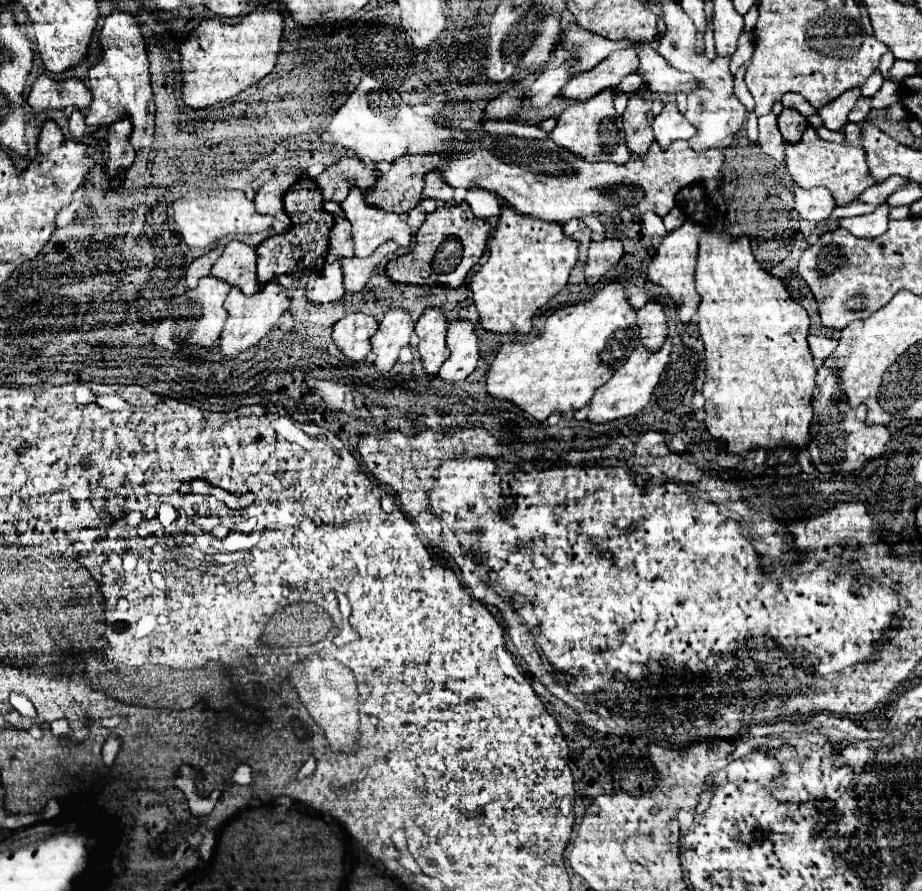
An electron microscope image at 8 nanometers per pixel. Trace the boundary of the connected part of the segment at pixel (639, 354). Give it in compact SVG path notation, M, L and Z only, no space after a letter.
M667 340L665 346L657 352L657 354L649 354L643 346L637 348L627 362L613 374L613 378L603 384L601 388L597 388L595 396L591 398L591 410L587 414L587 420L593 424L605 424L605 422L613 422L631 414L637 414L639 410L643 410L653 394L653 388L659 384L659 376L663 372L663 368L669 362L669 352L671 352L671 342Z

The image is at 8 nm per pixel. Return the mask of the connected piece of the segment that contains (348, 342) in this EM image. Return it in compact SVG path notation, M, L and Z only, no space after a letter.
M353 312L333 326L333 342L337 344L345 358L349 358L351 362L361 362L371 352L369 338L375 332L377 332L375 318L363 312Z

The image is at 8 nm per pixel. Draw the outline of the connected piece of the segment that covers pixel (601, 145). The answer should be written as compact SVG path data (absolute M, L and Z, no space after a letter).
M603 90L603 94L589 98L589 102L579 102L579 104L569 106L557 120L557 126L551 132L551 140L557 146L569 150L571 154L575 154L587 162L625 164L629 160L629 150L625 150L623 120L617 116L617 112L613 108L611 90Z

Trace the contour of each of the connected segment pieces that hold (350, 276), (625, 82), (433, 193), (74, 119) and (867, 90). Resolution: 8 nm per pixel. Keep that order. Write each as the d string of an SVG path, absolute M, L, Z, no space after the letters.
M387 242L385 246L379 246L371 256L367 258L343 258L341 260L341 268L343 268L343 278L345 278L345 292L361 292L365 288L365 284L369 282L371 272L379 266L379 262L389 256L395 254L399 250L399 246L395 242Z
M632 73L626 76L617 86L612 88L613 92L626 92L633 93L637 92L642 88L643 85L643 77L639 76L637 73Z
M427 172L425 178L423 178L423 182L425 182L423 198L431 198L435 202L451 202L453 188L445 186L445 182L441 182L441 178L437 178L437 174Z
M73 110L71 118L69 118L69 130L76 139L81 139L88 135L89 128L85 126L85 120L83 120L83 114L79 110Z
M881 72L873 74L873 76L865 82L865 86L861 86L861 96L873 96L873 94L881 88L881 84L883 84L883 76L881 76Z

